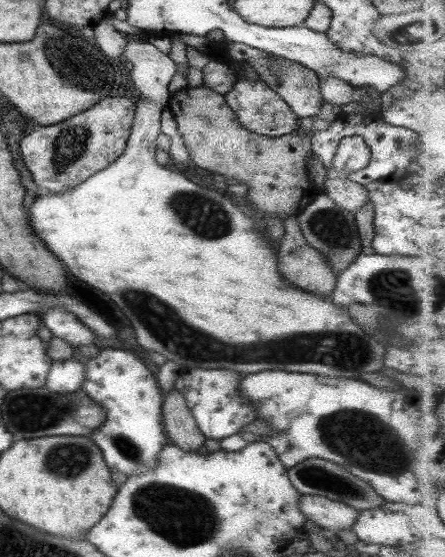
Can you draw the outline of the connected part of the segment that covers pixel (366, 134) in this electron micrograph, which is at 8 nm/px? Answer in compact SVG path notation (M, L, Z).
M352 113L345 118L334 119L326 130L320 130L310 135L311 152L314 152L324 167L330 167L337 144L345 137L357 135L366 143L370 152L368 164L360 170L346 174L345 178L352 182L368 184L373 180L391 180L403 177L406 167L416 159L418 136L406 128L390 126L380 120L374 120L370 114Z

